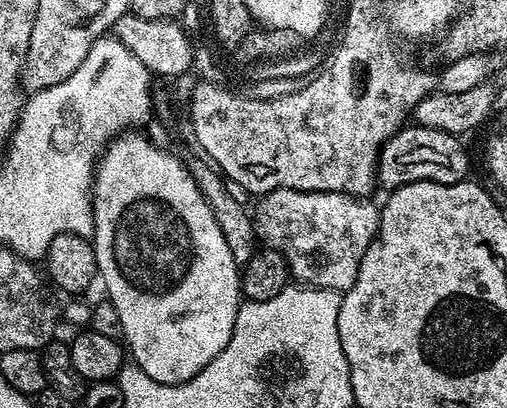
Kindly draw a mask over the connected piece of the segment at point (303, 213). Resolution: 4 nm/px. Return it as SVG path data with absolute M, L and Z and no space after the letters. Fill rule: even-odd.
M270 188L268 192L256 197L257 205L251 208L251 217L253 229L256 232L256 239L260 241L264 247L275 250L279 254L283 254L283 258L289 267L290 277L298 285L308 286L310 288L326 288L332 292L340 292L342 294L349 291L349 287L357 280L357 271L363 262L363 254L367 254L367 250L371 246L371 242L377 239L377 229L381 226L381 213L378 205L369 198L361 198L349 196L346 192L300 192L294 188Z

